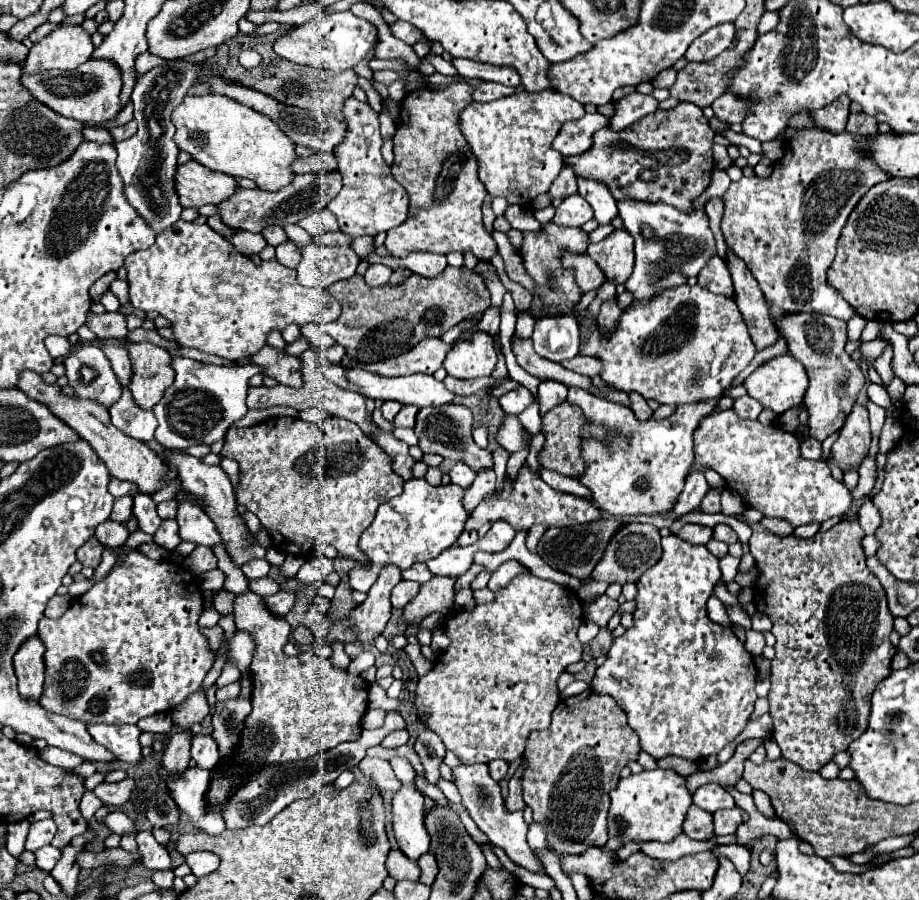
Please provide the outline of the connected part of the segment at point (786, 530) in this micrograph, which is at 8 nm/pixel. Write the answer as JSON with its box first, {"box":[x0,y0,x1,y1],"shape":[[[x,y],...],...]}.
{"box":[760,518,792,536],"shape":[[[762,518],[760,524],[764,526],[764,530],[768,530],[774,536],[790,536],[792,534],[792,526],[788,526],[788,522],[780,522],[776,518]]]}

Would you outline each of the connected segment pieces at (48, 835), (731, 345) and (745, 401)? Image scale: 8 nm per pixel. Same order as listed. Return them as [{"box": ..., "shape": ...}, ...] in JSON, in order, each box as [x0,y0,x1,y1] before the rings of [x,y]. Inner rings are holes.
[{"box":[26,820,56,852],"shape":[[[40,820],[30,824],[28,836],[26,836],[26,850],[36,852],[38,848],[50,844],[54,834],[56,834],[56,824],[52,820]]]},{"box":[582,284,756,406],"shape":[[[682,284],[672,290],[666,290],[664,294],[658,294],[652,302],[628,306],[620,318],[620,326],[604,342],[600,342],[598,330],[594,326],[588,344],[582,348],[582,354],[600,356],[600,360],[604,362],[604,370],[600,372],[602,380],[616,386],[618,390],[636,390],[646,400],[654,398],[660,404],[682,406],[718,400],[732,384],[732,380],[750,364],[756,354],[756,346],[734,300],[716,296],[698,284]]]},{"box":[732,394,762,420],"shape":[[[746,394],[746,396],[738,398],[738,400],[734,400],[732,410],[734,410],[740,418],[744,418],[744,420],[756,420],[758,414],[762,412],[762,404],[760,404],[758,400],[752,400],[752,398]]]}]

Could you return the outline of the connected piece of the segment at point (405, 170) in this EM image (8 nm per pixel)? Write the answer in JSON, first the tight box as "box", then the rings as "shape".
{"box":[386,82,496,260],"shape":[[[466,82],[450,84],[444,90],[422,86],[408,92],[400,102],[400,126],[394,134],[394,164],[390,168],[392,176],[410,194],[410,212],[408,218],[400,226],[388,230],[386,236],[386,248],[396,258],[404,258],[410,252],[472,252],[476,258],[490,260],[496,252],[496,242],[482,224],[482,202],[488,196],[488,190],[478,178],[478,160],[460,130],[460,112],[472,104],[472,92],[474,86]]]}

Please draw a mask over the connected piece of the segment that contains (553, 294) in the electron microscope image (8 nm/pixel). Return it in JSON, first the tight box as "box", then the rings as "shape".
{"box":[520,222,588,318],"shape":[[[554,222],[544,224],[542,232],[524,232],[524,246],[520,248],[520,256],[524,260],[524,266],[528,270],[528,274],[536,280],[538,284],[538,298],[534,298],[532,302],[532,316],[540,318],[540,308],[544,306],[558,306],[562,314],[568,314],[574,310],[574,304],[580,302],[580,288],[574,282],[574,274],[570,270],[564,270],[560,264],[560,252],[568,250],[568,252],[576,252],[576,254],[584,254],[588,246],[588,236],[578,230],[578,228],[560,228]]]}

